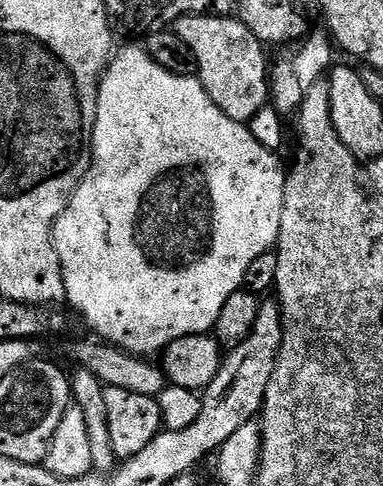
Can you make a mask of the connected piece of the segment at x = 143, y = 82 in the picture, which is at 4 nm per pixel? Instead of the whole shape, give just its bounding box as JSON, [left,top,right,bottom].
[52,46,286,357]

